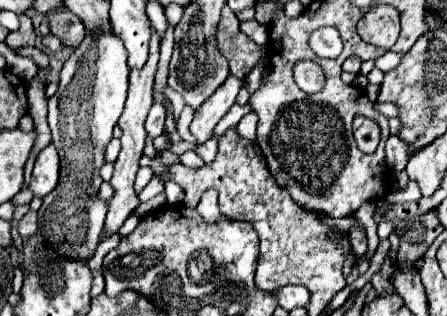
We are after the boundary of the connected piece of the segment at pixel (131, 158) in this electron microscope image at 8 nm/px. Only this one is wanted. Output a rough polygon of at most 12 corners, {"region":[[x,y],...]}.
{"region":[[158,36],[148,64],[130,72],[122,150],[114,162],[100,238],[112,236],[140,204],[134,178],[144,154],[144,120],[154,104]]}

